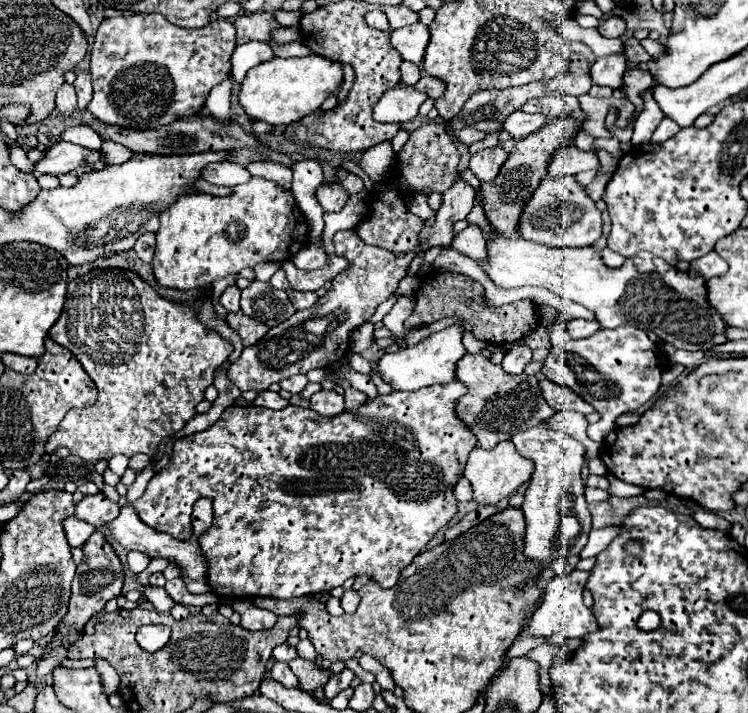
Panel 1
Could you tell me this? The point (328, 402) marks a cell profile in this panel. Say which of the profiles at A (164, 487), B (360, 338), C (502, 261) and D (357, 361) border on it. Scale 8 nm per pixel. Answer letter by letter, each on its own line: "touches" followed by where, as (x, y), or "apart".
A: touches (323, 415)
B: apart
C: apart
D: apart

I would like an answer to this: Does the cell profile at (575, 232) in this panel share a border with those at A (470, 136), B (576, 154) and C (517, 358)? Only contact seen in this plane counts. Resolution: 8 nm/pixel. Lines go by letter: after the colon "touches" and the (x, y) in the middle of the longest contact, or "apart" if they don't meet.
A: apart
B: touches (560, 175)
C: apart

